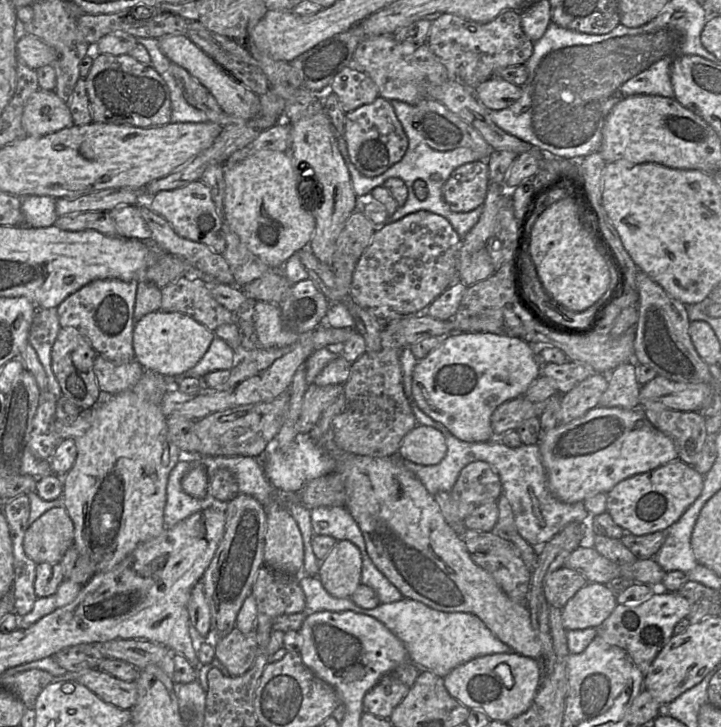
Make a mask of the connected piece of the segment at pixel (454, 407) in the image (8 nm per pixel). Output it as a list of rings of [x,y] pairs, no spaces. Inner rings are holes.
[[[451,333],[414,367],[413,401],[459,440],[488,442],[496,439],[491,428],[492,413],[502,403],[522,396],[541,375],[541,365],[537,348],[518,336]]]

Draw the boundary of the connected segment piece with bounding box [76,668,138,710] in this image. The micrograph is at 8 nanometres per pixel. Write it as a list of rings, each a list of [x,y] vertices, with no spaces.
[[[98,668],[86,669],[76,674],[77,682],[86,686],[103,701],[124,710],[131,710],[136,704],[136,682],[120,680]]]

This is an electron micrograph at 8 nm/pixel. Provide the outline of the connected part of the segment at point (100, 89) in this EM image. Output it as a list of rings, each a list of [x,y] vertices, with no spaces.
[[[95,50],[93,54],[93,64],[86,77],[92,122],[140,128],[171,123],[169,88],[152,65],[142,64],[129,54],[100,54]]]

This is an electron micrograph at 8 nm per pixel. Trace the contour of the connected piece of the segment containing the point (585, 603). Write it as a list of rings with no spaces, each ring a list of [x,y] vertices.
[[[588,582],[562,608],[562,624],[568,630],[597,628],[616,607],[609,585]]]

